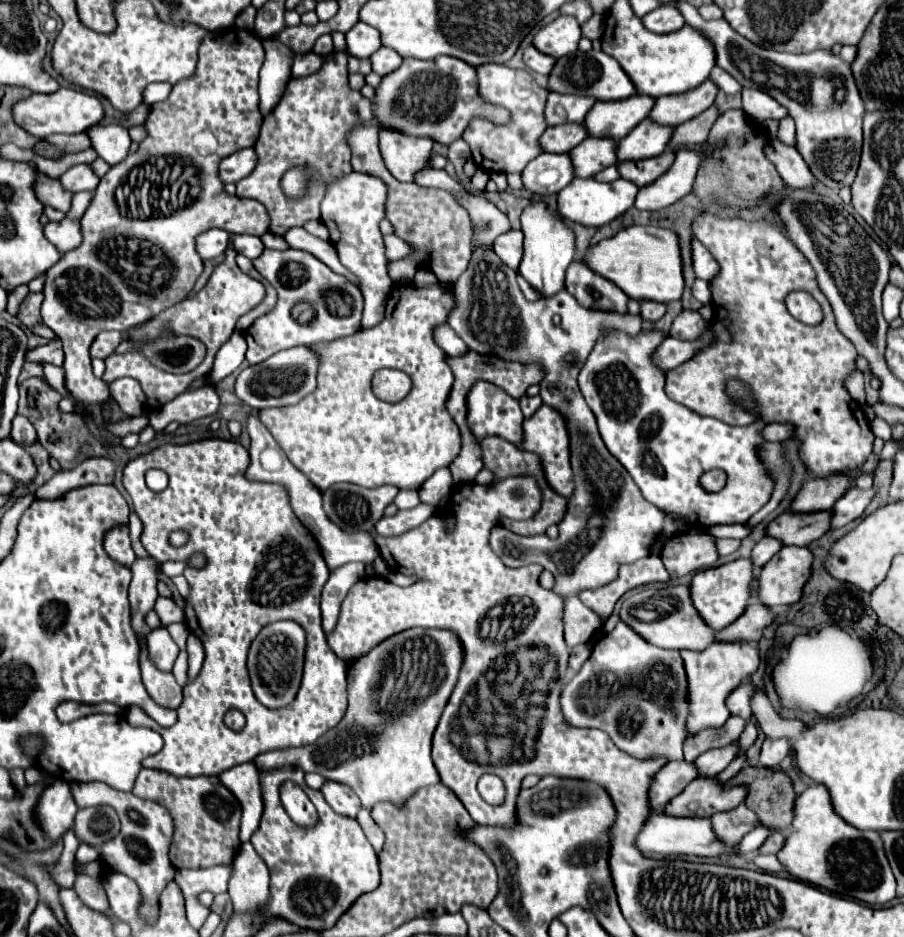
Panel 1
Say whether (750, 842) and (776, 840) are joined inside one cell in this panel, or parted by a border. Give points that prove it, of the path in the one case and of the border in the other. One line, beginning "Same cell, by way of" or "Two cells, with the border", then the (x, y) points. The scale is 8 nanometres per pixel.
Two cells, with the border (756, 853), (762, 847), (762, 844), (764, 844), (764, 842), (768, 839), (768, 836), (773, 831)

